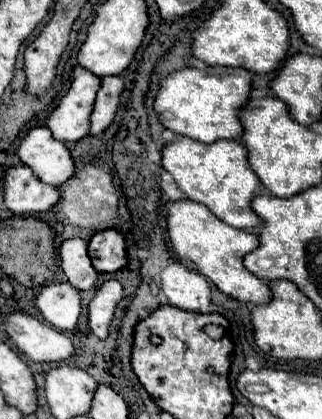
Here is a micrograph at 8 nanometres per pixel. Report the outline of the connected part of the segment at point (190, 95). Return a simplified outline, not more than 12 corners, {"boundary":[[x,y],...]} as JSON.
{"boundary":[[186,67],[154,111],[194,141],[238,139],[250,71]]}

